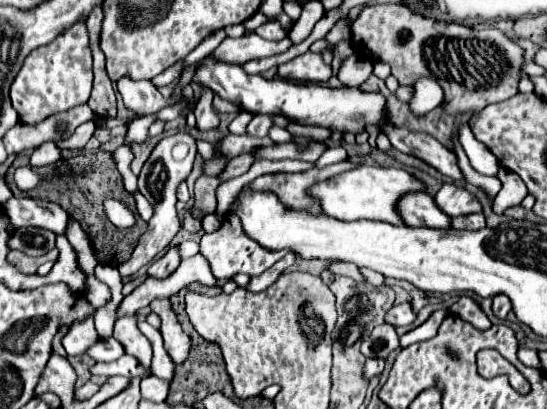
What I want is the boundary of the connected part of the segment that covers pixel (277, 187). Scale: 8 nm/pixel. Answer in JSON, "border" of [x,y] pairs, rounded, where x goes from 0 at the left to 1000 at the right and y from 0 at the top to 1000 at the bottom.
{"border":[[[620,396],[620,401],[605,401],[583,416],[572,411],[565,421],[547,421],[547,425],[488,425],[463,440],[455,460],[495,465],[521,494],[521,504],[532,504],[536,513],[558,509],[558,513],[569,513],[569,523],[576,523],[587,513],[583,513],[583,499],[569,479],[561,479],[561,460],[572,455],[576,445],[609,435],[627,416],[638,416],[638,406],[649,406],[649,396]]]}

